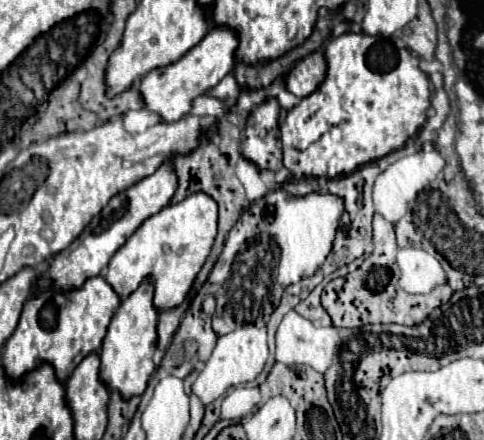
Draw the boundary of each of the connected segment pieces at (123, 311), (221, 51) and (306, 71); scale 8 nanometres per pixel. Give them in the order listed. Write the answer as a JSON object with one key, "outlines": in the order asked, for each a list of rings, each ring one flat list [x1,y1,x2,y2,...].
{"outlines":[[[145,280,129,298,121,302,121,306,117,308,107,328,107,336,99,352,99,358,101,358,99,376,101,376,101,382,109,390,119,392,123,400,141,396,147,388,151,374,155,372,151,356,157,342,157,316,159,312,153,306,153,286,149,280]],[[215,26,207,32,207,36,191,48,179,62,169,64,167,68,157,68,149,72,141,84,139,94,143,98,143,104,149,112,161,116,165,122,175,122,181,116,191,112,193,100,207,94,211,88,215,88,229,72,235,68,235,48,237,48,237,36,233,30,225,26]],[[317,50,293,66,293,70,285,78,285,86,297,98,305,98,323,84,325,76,327,76,327,60,325,54]]]}

